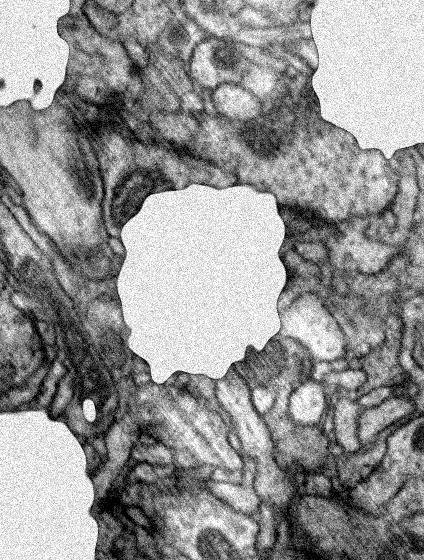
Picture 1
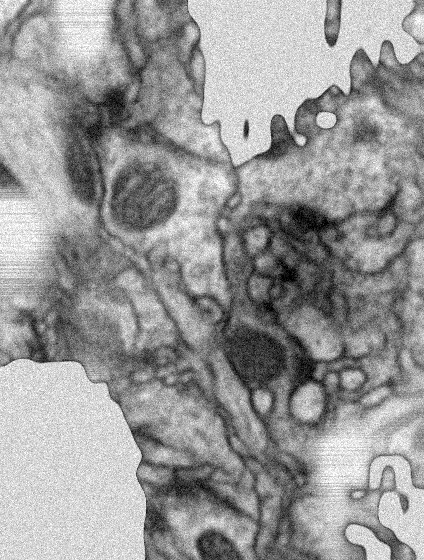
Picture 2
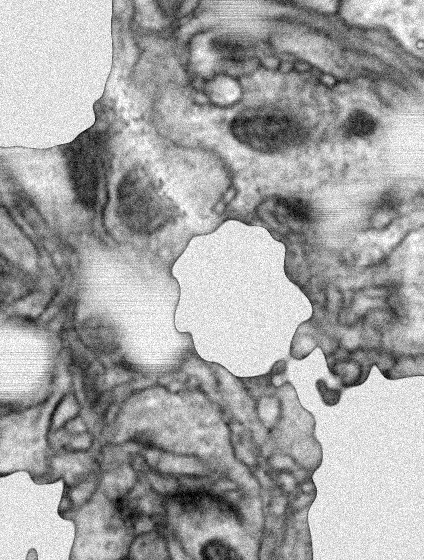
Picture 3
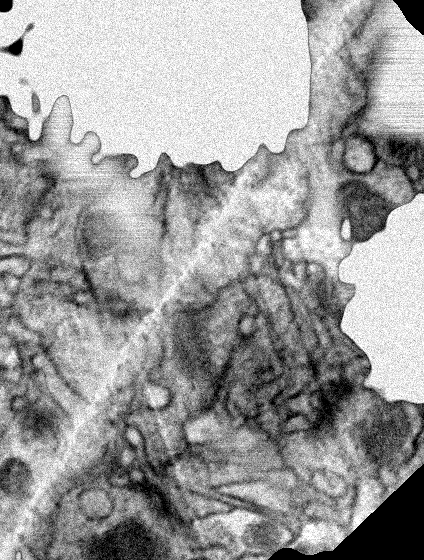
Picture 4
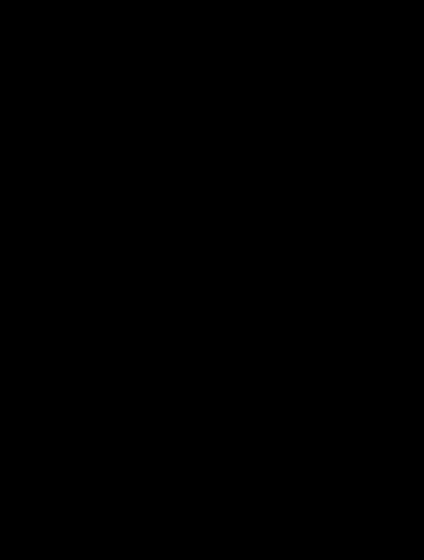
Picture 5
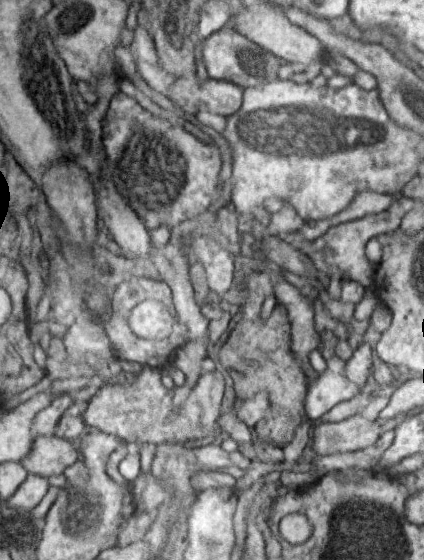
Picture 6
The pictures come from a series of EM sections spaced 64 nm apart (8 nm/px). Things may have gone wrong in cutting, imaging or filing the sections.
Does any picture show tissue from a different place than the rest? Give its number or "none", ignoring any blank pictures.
none

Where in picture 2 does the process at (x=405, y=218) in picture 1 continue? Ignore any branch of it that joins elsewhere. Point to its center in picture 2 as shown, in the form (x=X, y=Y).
(x=409, y=198)

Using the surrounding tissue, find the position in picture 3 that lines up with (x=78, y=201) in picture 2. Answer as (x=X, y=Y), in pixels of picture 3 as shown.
(x=82, y=208)

